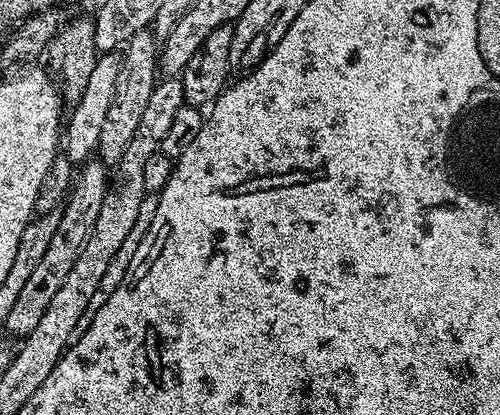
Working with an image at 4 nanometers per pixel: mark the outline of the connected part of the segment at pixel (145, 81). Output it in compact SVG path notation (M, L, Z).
M145 28L137 35L133 35L133 39L129 39L121 49L117 87L113 87L113 103L109 103L109 111L105 115L105 124L101 127L101 139L97 150L98 160L104 165L113 167L121 163L121 155L125 155L129 139L133 139L134 133L137 132L141 114L145 112L145 103L149 103L149 95L153 95L156 80L157 38L150 28Z

